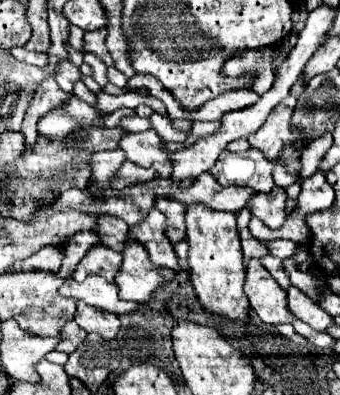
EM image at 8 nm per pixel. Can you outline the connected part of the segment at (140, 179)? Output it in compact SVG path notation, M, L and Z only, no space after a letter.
M125 161L123 167L115 173L113 181L111 181L111 187L117 187L117 189L123 189L127 185L135 185L135 183L145 183L153 179L153 171L151 169L143 169L143 167L137 167L133 165L131 161Z

